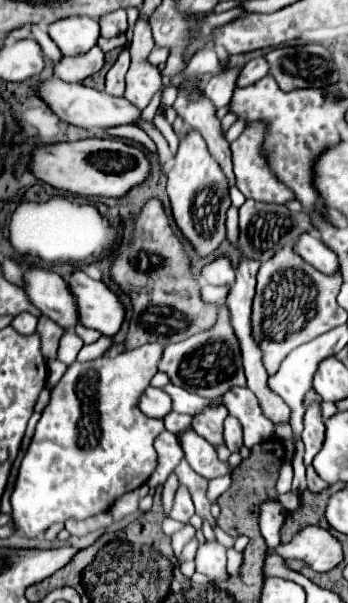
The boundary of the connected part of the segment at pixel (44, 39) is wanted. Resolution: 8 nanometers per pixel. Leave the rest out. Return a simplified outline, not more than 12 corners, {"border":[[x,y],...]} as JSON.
{"border":[[32,25],[33,38],[41,45],[45,68],[53,69],[62,53],[49,35]]}

